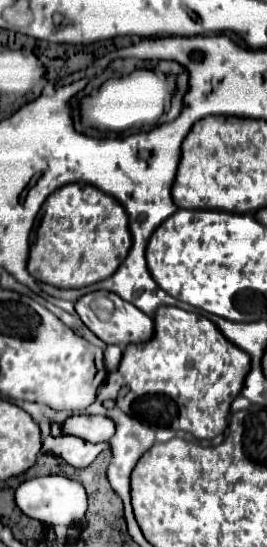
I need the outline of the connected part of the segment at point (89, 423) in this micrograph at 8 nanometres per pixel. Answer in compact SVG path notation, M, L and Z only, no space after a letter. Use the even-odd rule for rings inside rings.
M72 414L60 424L62 434L78 436L86 442L108 442L114 434L114 422L106 416Z

